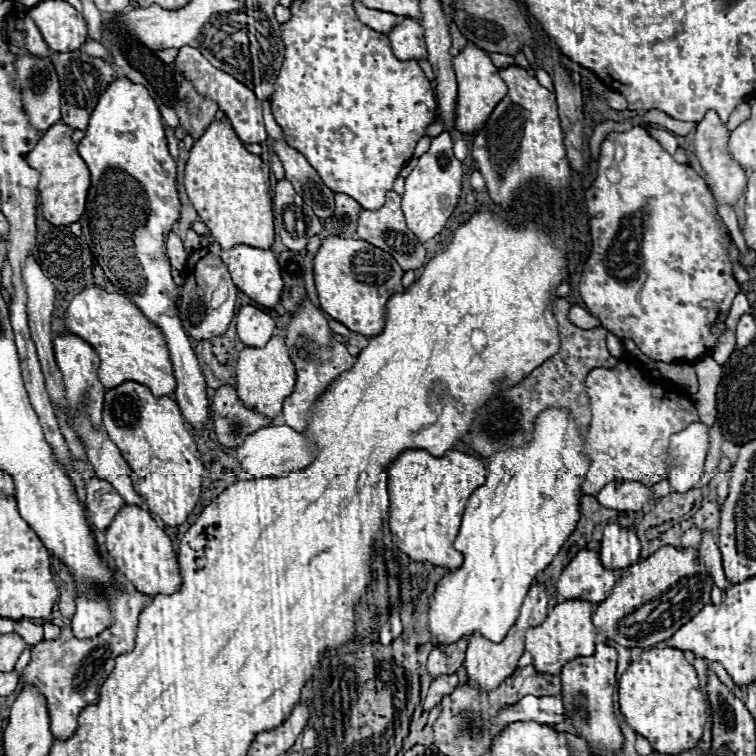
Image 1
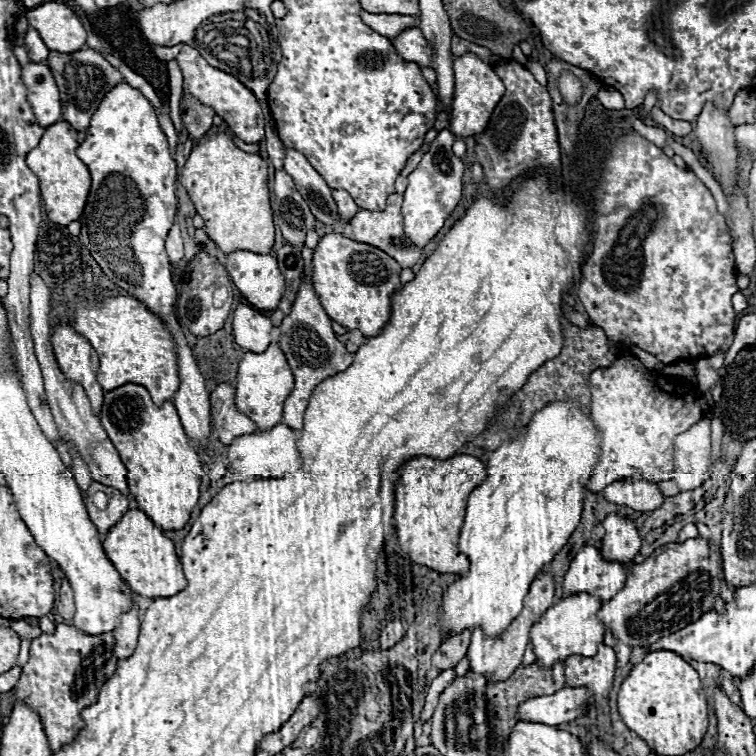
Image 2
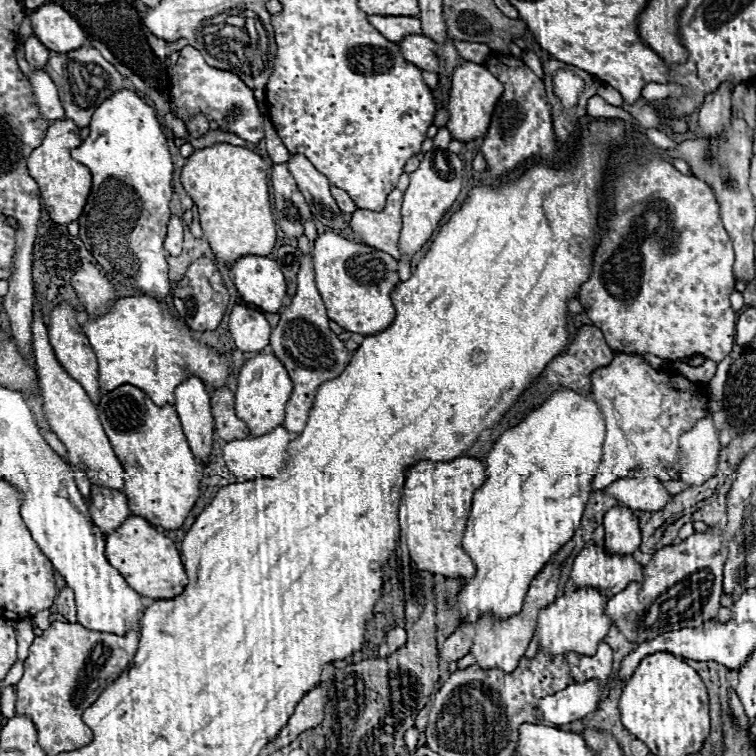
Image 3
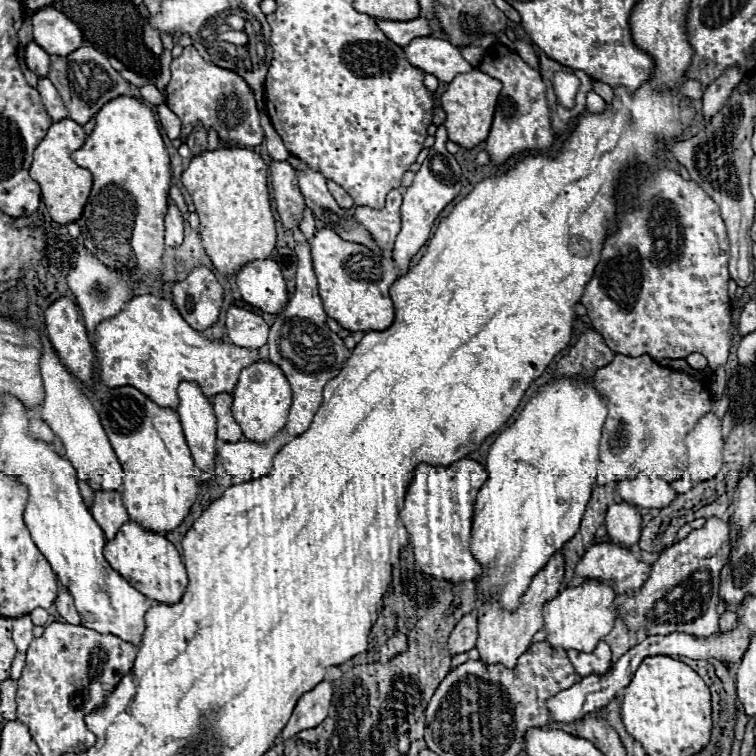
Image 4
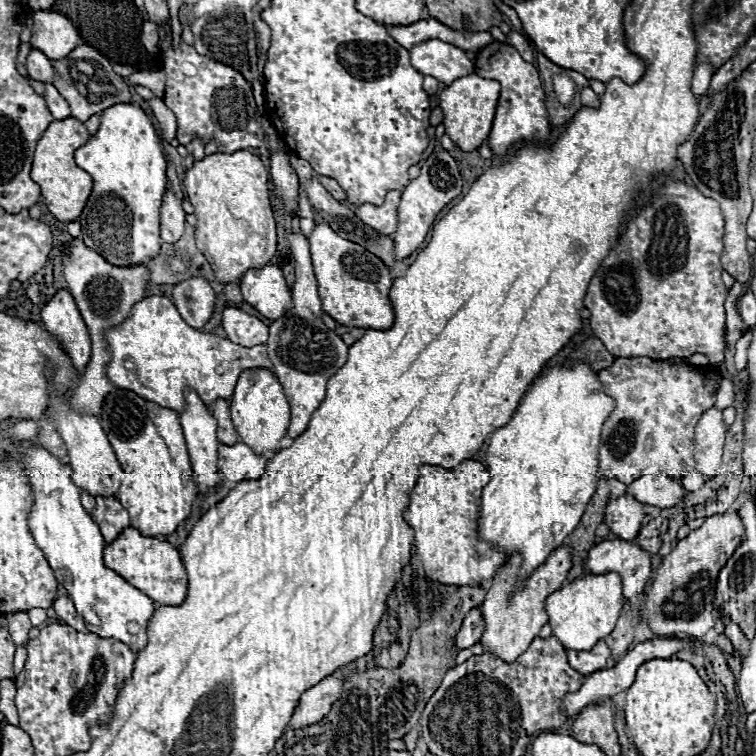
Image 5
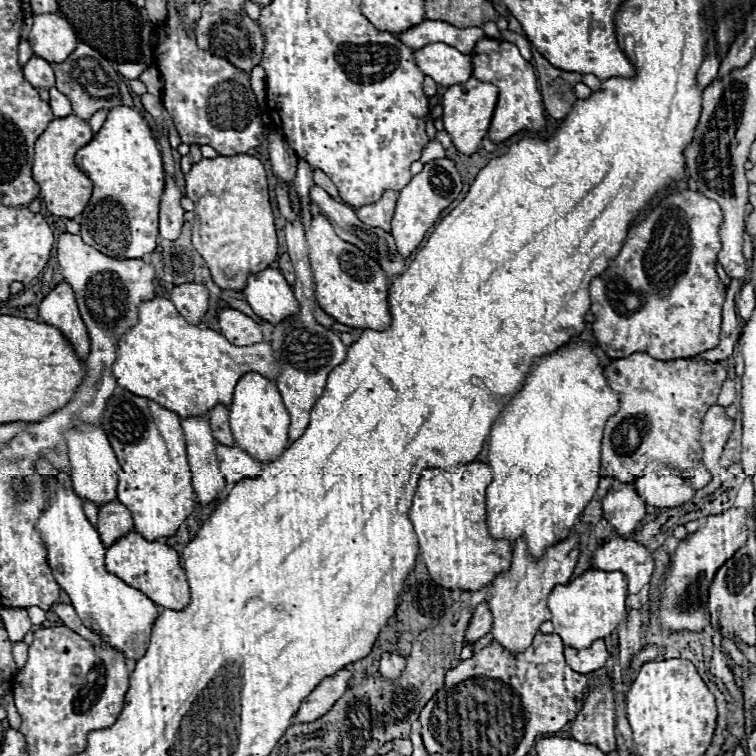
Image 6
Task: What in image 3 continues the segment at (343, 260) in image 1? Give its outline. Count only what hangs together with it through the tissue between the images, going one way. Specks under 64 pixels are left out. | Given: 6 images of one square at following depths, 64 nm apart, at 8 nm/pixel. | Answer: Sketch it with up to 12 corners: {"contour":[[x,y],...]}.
{"contour":[[324,232],[312,248],[328,318],[372,336],[394,320],[398,262]]}

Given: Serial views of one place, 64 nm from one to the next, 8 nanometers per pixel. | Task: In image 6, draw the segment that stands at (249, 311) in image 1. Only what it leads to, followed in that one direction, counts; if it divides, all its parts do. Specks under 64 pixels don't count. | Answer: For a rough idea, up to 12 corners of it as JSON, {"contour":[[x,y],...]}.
{"contour":[[232,308],[218,314],[222,334],[232,344],[258,344],[260,326]]}

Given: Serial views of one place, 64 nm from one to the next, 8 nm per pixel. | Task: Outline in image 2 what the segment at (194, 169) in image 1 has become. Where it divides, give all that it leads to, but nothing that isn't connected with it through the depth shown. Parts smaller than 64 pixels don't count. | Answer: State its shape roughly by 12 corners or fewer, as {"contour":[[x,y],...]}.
{"contour":[[230,132],[192,148],[182,184],[222,252],[270,252],[268,163]]}

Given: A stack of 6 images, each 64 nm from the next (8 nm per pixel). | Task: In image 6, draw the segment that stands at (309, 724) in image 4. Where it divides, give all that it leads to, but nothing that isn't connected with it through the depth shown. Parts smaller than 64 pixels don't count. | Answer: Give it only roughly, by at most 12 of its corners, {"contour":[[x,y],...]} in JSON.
{"contour":[[352,674],[322,680],[300,704],[296,722],[322,718],[344,694]]}

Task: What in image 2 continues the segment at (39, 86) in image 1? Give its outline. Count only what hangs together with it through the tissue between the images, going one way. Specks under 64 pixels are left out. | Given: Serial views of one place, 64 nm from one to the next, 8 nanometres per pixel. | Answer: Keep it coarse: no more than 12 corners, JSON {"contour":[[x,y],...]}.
{"contour":[[46,62],[22,66],[28,102],[42,128],[62,118],[60,92]]}

